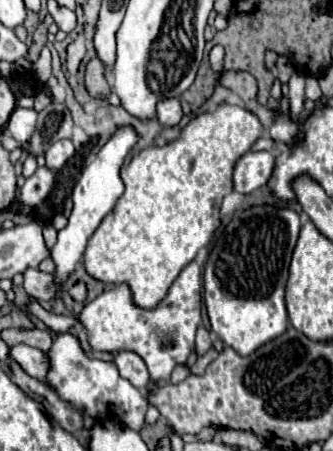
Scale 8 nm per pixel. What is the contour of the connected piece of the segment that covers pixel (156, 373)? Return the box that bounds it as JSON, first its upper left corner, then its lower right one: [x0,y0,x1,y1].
[77,263,201,381]

